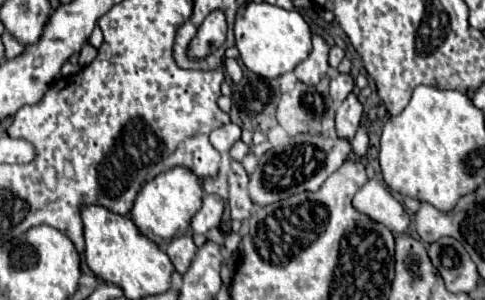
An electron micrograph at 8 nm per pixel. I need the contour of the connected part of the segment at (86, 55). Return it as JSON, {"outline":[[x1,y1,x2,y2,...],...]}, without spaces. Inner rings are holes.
{"outline":[[85,44,83,48,81,48,81,52,79,52,79,68,85,68,87,64,91,64,93,62,93,58,97,56,97,50,91,46,91,44]]}

